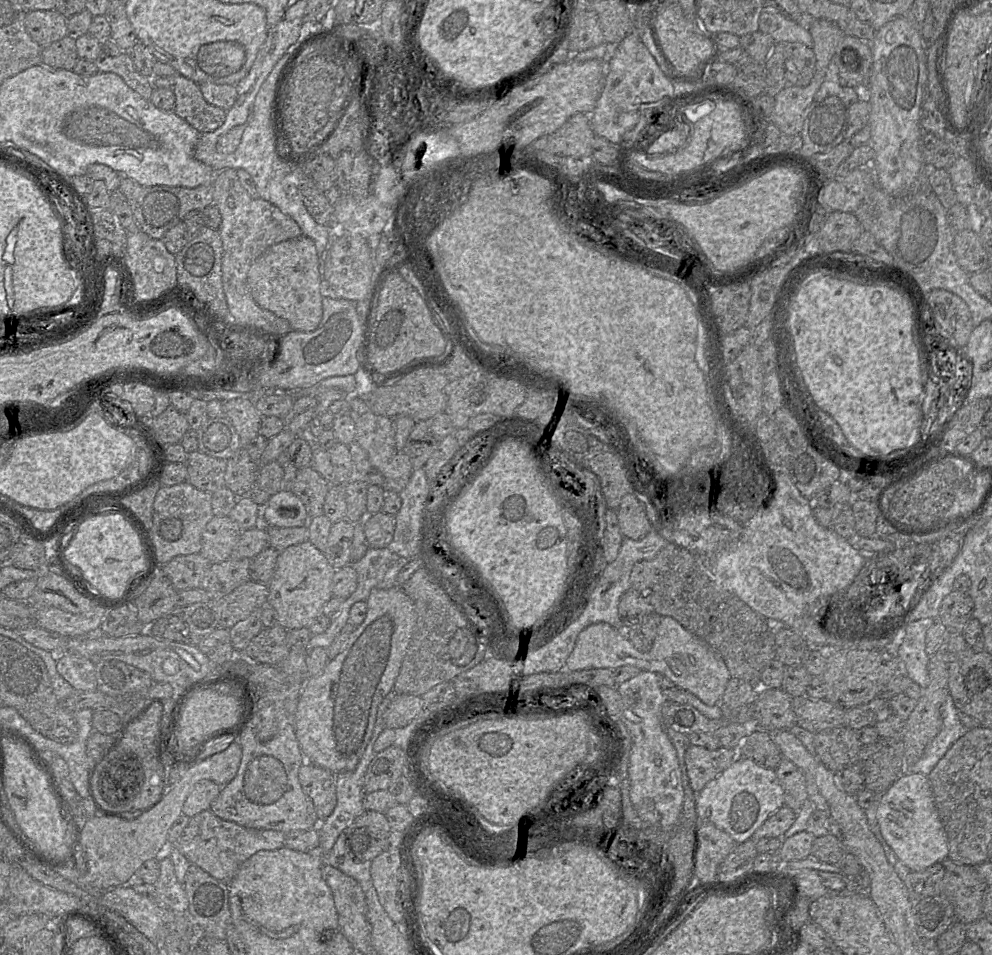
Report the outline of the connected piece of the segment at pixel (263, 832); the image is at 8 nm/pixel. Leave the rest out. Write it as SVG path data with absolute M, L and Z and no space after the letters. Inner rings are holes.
M208 809L192 817L182 835L171 845L175 845L191 864L197 865L217 880L230 883L248 858L261 850L283 847L285 836L280 831L240 826L219 818Z

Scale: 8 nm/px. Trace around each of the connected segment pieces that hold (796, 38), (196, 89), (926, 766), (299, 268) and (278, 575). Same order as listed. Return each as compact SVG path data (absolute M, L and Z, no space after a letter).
M762 10L759 18L759 31L770 35L777 44L800 42L813 47L810 32L776 10Z
M178 73L152 77L154 87L168 88L175 94L174 112L199 133L212 132L225 121L226 110L209 104L199 84Z
M948 693L940 732L928 745L921 759L910 769L906 769L906 773L921 773L928 776L950 747L969 730L960 721L959 711Z
M306 236L270 246L250 266L247 287L263 309L287 320L292 330L312 332L322 319L321 273L314 241Z
M310 541L295 544L278 551L278 559L274 574L267 584L267 605L270 606L277 618L277 624L287 630L308 628L316 619L323 615L323 609L333 596L333 578L336 569L329 563L323 551Z

